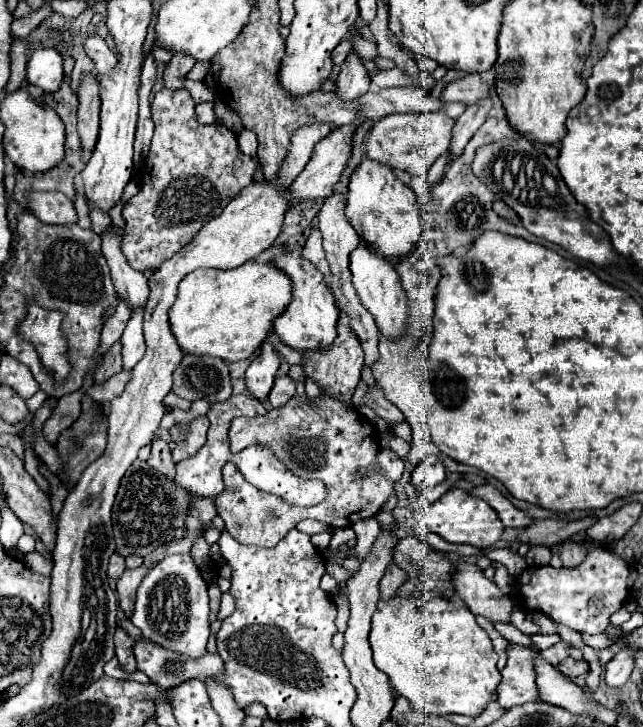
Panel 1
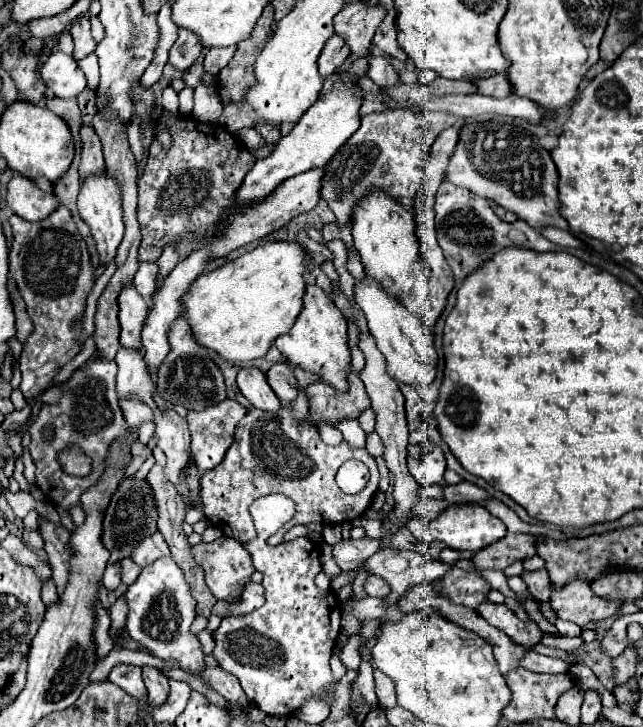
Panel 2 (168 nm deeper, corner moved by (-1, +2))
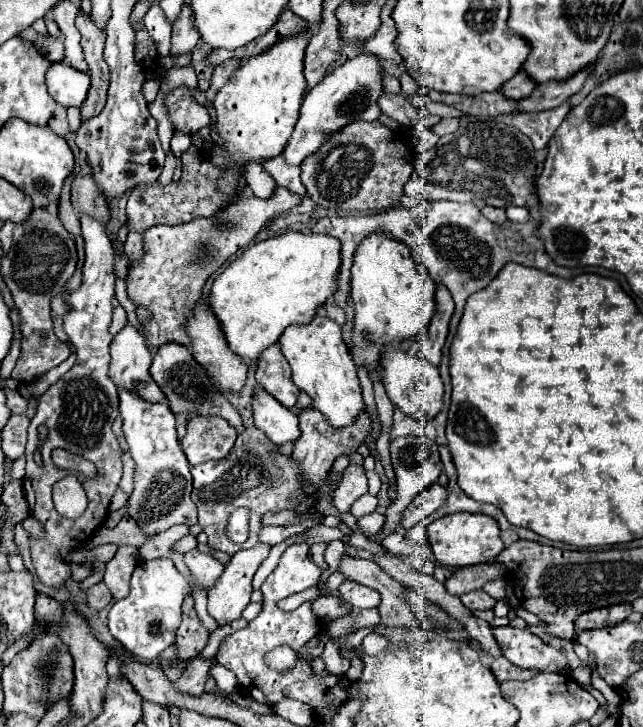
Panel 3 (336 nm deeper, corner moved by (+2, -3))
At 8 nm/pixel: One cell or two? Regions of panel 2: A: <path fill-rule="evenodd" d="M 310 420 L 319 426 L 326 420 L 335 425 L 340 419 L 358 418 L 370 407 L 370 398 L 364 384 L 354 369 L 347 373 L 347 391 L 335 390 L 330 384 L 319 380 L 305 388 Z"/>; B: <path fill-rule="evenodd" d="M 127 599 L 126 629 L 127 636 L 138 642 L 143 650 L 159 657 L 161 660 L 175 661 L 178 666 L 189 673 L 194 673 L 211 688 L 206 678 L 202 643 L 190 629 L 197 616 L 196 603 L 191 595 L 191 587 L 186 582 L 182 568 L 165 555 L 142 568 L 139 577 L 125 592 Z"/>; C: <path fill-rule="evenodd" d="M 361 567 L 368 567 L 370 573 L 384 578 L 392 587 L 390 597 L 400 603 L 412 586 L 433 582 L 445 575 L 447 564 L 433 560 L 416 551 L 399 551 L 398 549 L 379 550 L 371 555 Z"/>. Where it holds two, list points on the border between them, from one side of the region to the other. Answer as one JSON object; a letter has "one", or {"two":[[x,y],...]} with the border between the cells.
{"A":"one","B":"one","C":"one"}

